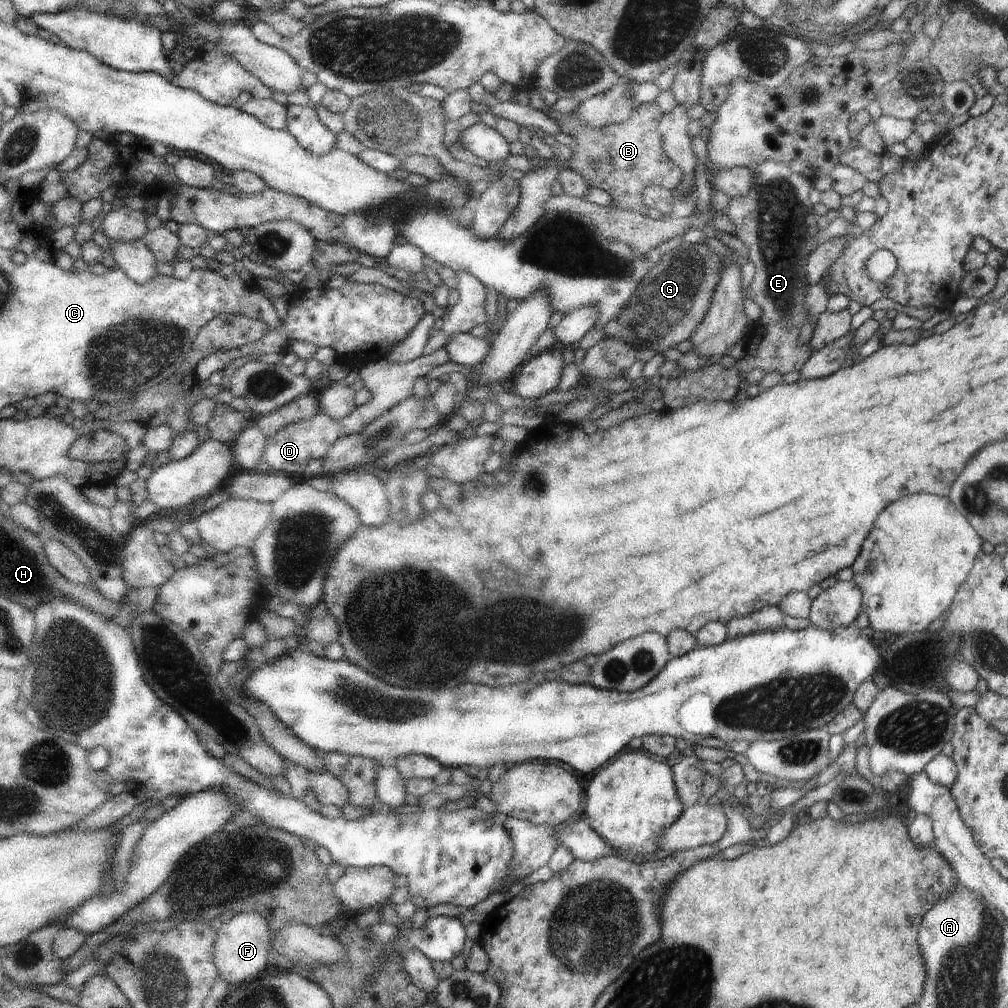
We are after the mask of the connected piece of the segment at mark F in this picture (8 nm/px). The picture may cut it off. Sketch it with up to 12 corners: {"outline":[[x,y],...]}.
{"outline":[[240,912],[217,931],[218,974],[229,987],[268,966],[270,930]]}

